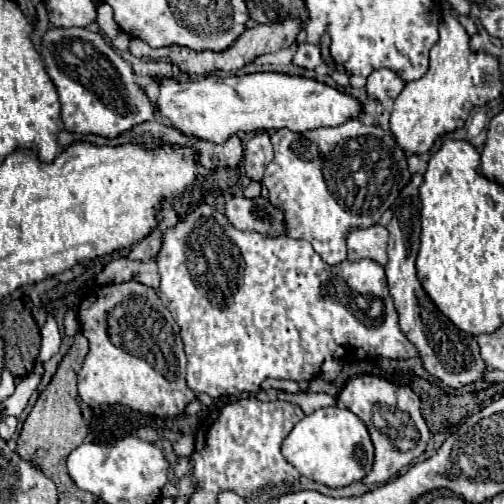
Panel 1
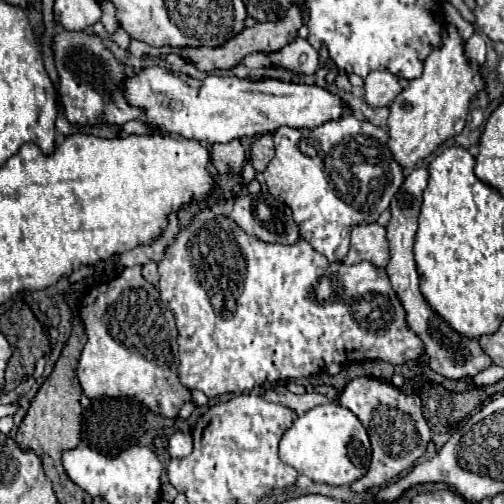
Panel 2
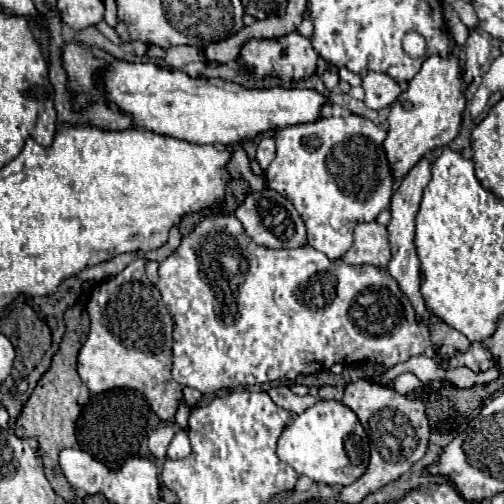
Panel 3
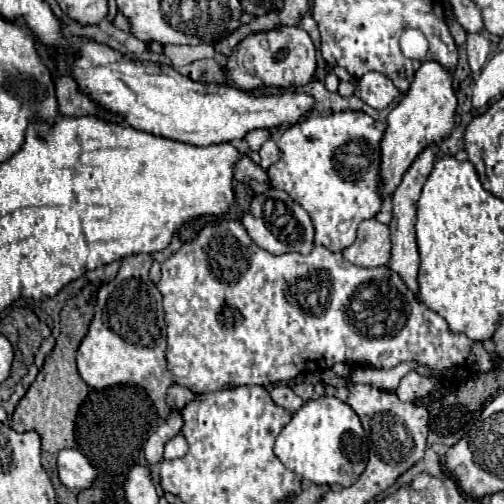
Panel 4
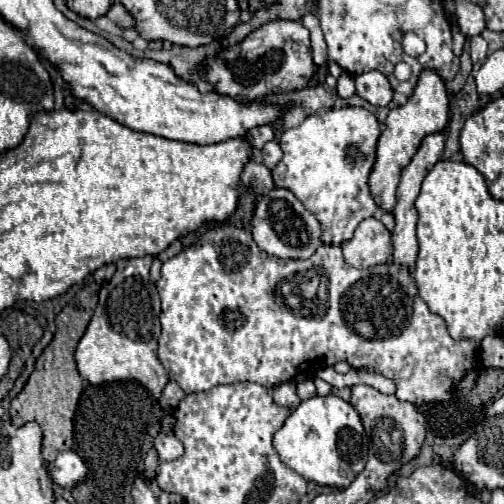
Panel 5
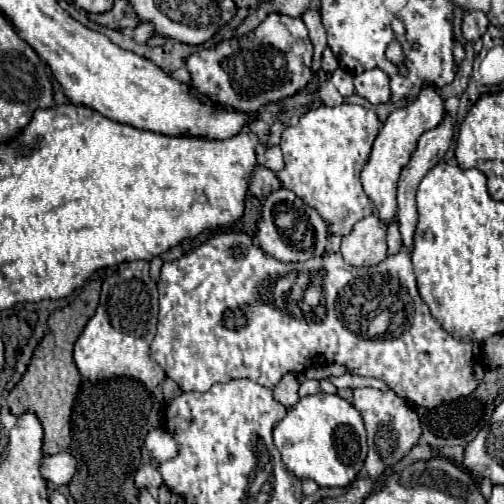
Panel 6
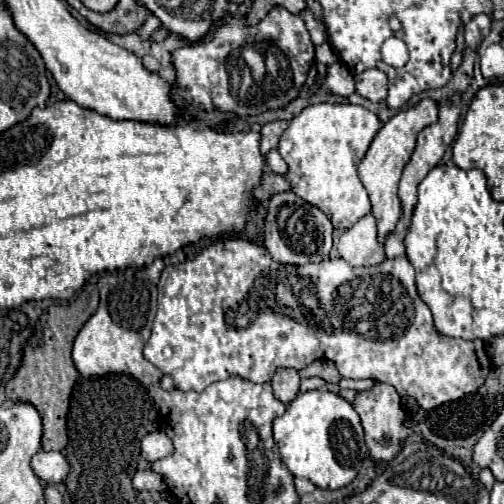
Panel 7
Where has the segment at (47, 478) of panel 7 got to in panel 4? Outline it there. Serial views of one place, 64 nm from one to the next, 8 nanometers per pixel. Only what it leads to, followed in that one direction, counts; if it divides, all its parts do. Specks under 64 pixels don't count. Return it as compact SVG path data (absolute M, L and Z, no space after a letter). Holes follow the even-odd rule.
M76 448L62 450L58 454L58 478L70 490L84 490L96 478L96 468Z

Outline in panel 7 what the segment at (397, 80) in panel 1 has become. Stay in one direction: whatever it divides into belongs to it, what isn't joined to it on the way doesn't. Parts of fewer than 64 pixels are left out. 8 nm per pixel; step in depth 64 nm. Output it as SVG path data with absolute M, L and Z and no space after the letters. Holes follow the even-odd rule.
M370 68L354 76L356 82L356 92L372 102L382 102L386 100L388 94L388 78L382 70Z

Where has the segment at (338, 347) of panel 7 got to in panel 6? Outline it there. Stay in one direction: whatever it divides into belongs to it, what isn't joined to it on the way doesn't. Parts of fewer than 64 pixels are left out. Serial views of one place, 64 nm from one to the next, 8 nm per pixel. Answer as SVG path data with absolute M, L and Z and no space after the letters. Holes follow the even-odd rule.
M218 232L208 242L204 242L196 250L192 250L190 254L182 256L176 262L166 262L162 266L162 274L158 280L158 294L160 294L160 312L158 312L156 336L150 344L150 358L184 392L190 392L190 390L206 392L212 384L228 382L234 378L248 378L248 380L258 382L266 388L274 388L280 382L280 376L284 376L284 372L300 374L310 366L324 366L324 364L332 364L332 362L346 366L346 370L354 376L372 376L372 378L384 380L400 398L412 400L422 408L434 408L434 406L440 406L442 402L450 402L450 400L468 396L482 382L482 366L480 366L480 362L476 362L472 342L456 340L448 332L444 332L444 328L432 318L426 302L420 298L408 250L402 250L396 256L388 256L384 262L380 262L378 266L370 266L370 268L354 268L348 262L344 262L344 258L340 254L324 254L320 260L308 260L304 264L286 264L286 262L278 262L276 258L264 254L264 250L258 248L254 244L254 240L244 232Z

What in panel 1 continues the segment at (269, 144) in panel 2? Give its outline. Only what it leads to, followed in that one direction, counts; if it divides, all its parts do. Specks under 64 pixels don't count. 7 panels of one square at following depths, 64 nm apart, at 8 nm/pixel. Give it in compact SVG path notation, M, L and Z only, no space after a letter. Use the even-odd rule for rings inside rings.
M268 132L254 134L248 140L246 150L244 150L244 170L246 170L246 174L252 180L260 182L266 166L272 160L272 156L274 156L274 150L272 150L272 142L270 142L270 134Z

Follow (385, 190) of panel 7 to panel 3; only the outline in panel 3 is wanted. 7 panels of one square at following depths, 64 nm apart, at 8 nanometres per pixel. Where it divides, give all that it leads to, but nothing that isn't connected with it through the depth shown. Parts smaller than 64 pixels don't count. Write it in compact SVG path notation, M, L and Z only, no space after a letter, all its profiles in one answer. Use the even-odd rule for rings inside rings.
M456 56L426 58L420 72L408 82L408 88L392 104L388 116L388 136L384 140L384 150L396 184L402 182L408 170L426 152L430 152L436 146L446 146L456 138L464 106L466 100L462 96L462 76L458 58Z

